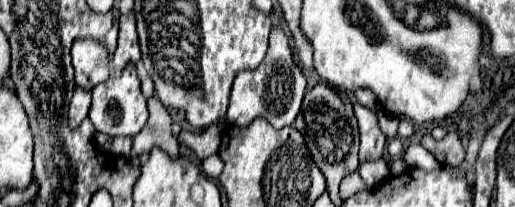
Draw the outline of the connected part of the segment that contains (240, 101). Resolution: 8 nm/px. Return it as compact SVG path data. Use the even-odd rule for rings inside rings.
M273 27L271 35L269 35L269 51L267 51L263 63L255 69L239 71L233 81L227 121L233 125L239 125L239 127L247 127L255 117L263 117L275 129L293 125L293 121L301 109L305 87L307 87L307 79L293 59L293 49L289 45L289 37L283 33L283 29ZM277 67L281 67L281 73Z

